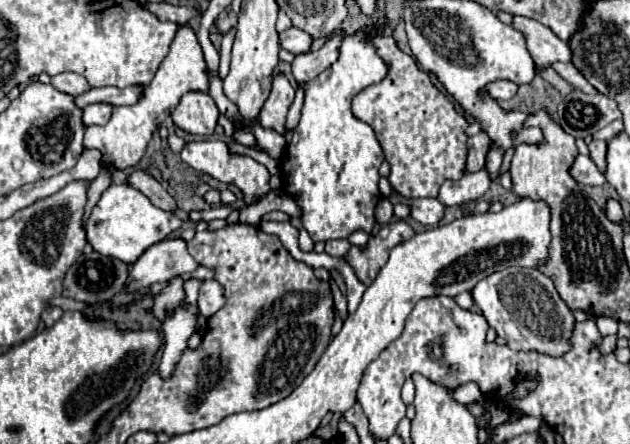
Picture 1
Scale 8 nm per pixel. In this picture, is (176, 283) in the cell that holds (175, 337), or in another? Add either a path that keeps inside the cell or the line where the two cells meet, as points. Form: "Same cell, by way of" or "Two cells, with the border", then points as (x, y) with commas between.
Two cells, with the border (164, 321), (166, 321), (167, 319), (172, 319), (172, 316), (176, 314), (177, 309), (185, 308), (184, 281)

